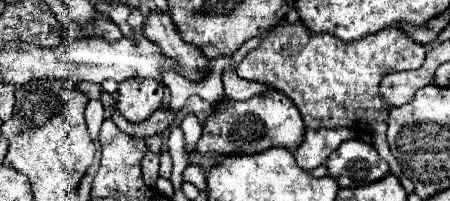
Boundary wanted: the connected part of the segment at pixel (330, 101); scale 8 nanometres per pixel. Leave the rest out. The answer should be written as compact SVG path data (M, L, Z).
M279 22L261 44L251 50L237 66L243 80L261 82L277 88L299 108L307 128L363 128L373 132L373 142L381 158L387 160L391 174L401 178L403 170L391 156L385 140L389 104L379 96L381 78L397 70L415 70L425 60L425 48L413 42L401 28L389 26L357 42L343 42L327 32L309 32L303 24Z

